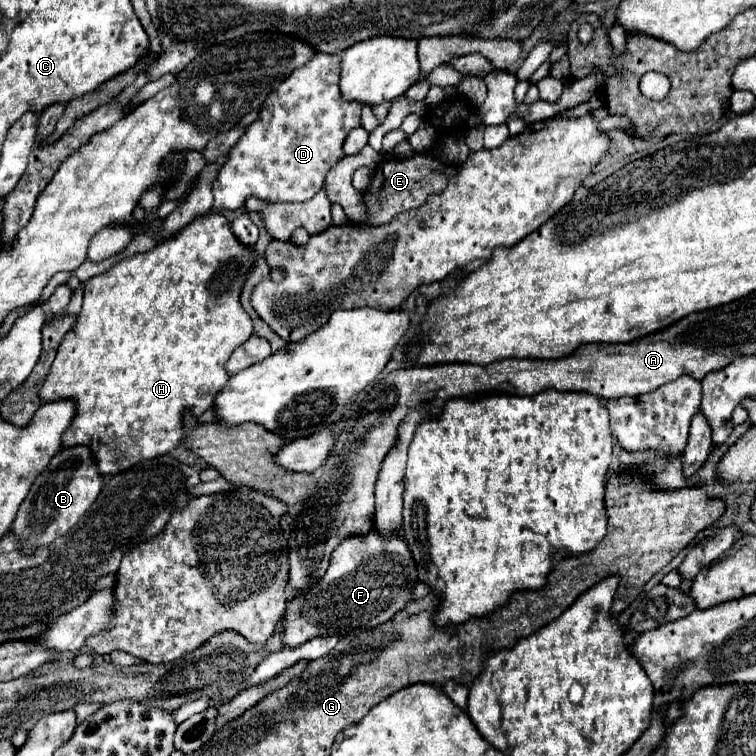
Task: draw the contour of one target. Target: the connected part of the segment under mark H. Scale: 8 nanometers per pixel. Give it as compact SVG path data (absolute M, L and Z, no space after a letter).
M203 214L203 216L197 216L191 224L187 224L175 238L155 246L149 252L125 258L123 262L115 264L105 274L93 276L91 280L87 280L83 308L77 316L77 322L63 336L57 356L45 378L45 384L39 390L39 398L43 402L55 402L55 400L73 400L75 402L75 416L71 420L71 426L67 428L67 432L61 438L63 446L65 448L89 446L89 450L93 452L93 456L97 460L97 470L103 476L113 476L113 474L125 472L125 470L133 468L139 460L151 460L155 456L163 456L163 454L171 452L173 448L177 448L177 444L183 440L185 412L191 412L193 416L201 416L205 410L209 410L213 406L213 400L215 400L219 388L223 388L223 384L227 384L227 380L229 380L229 374L225 372L225 362L229 360L233 350L239 348L253 334L253 322L245 314L243 306L239 304L239 292L243 288L245 276L251 270L251 266L253 266L253 252L233 236L227 218L221 214Z

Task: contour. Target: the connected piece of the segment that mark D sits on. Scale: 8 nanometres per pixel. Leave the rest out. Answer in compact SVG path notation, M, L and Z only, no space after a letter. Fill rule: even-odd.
M315 54L271 92L259 120L231 148L229 160L213 182L215 208L239 210L247 196L271 202L307 202L323 188L327 172L345 156L345 136L361 126L361 104L343 102L339 96L339 72L339 54Z

